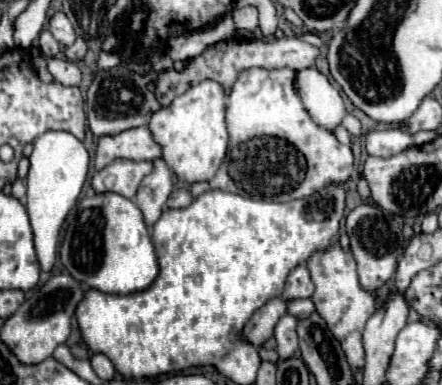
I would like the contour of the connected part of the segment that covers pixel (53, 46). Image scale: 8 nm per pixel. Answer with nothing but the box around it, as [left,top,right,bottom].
[39,29,61,57]

